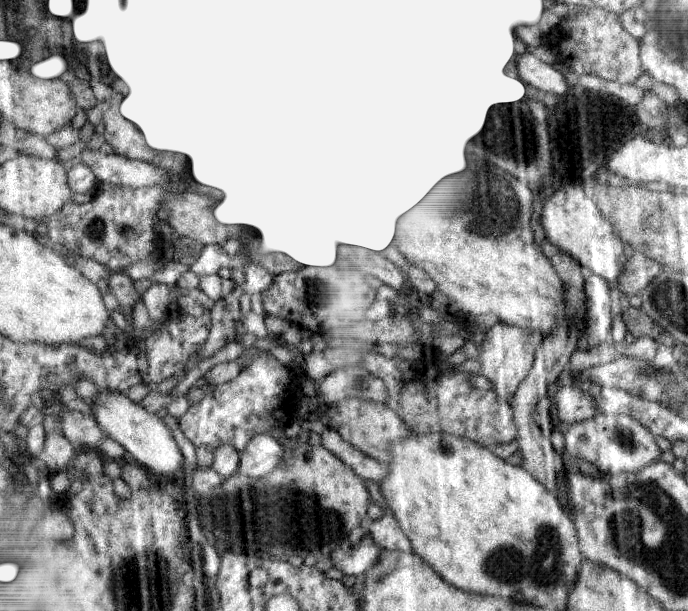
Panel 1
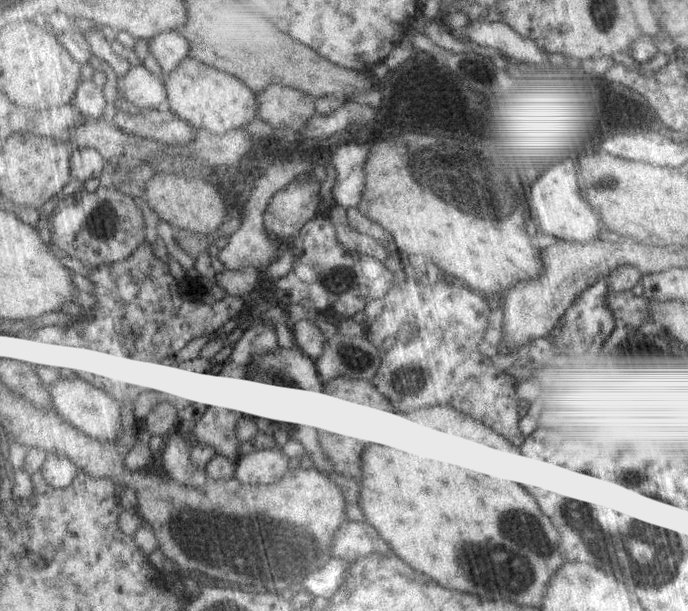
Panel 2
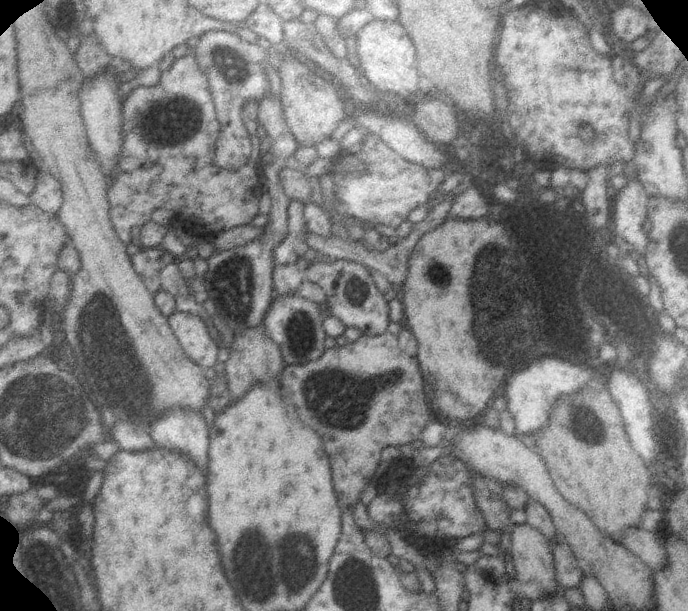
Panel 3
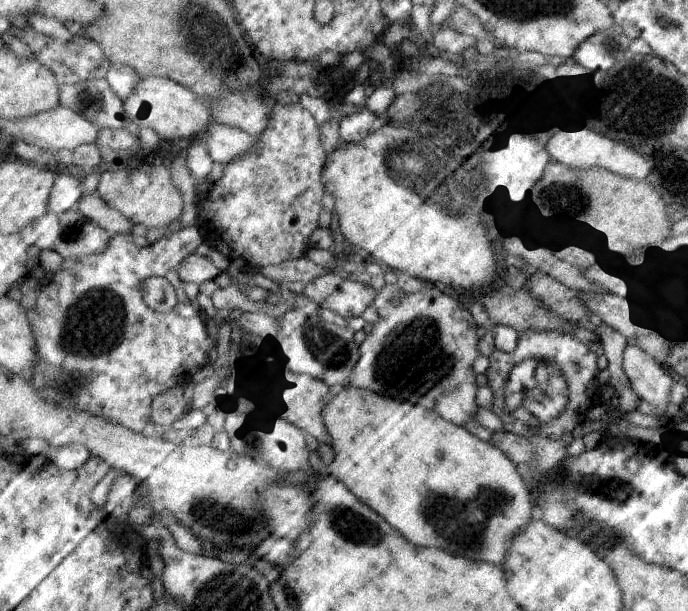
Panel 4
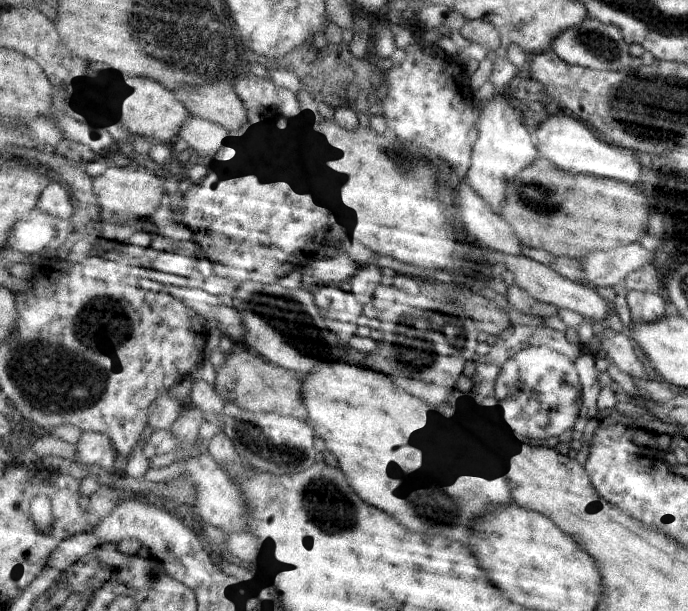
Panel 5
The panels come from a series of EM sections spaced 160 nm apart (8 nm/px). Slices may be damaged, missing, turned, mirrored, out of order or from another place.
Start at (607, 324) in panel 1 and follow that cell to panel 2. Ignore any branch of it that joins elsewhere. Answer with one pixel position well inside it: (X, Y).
(581, 335)

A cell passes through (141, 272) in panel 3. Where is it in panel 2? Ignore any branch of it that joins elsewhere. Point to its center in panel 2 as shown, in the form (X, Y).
(177, 460)

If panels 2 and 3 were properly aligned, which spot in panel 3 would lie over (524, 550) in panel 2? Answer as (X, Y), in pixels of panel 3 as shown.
(286, 597)

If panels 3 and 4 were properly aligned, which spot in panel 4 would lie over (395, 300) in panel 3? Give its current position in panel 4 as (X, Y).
(373, 263)

